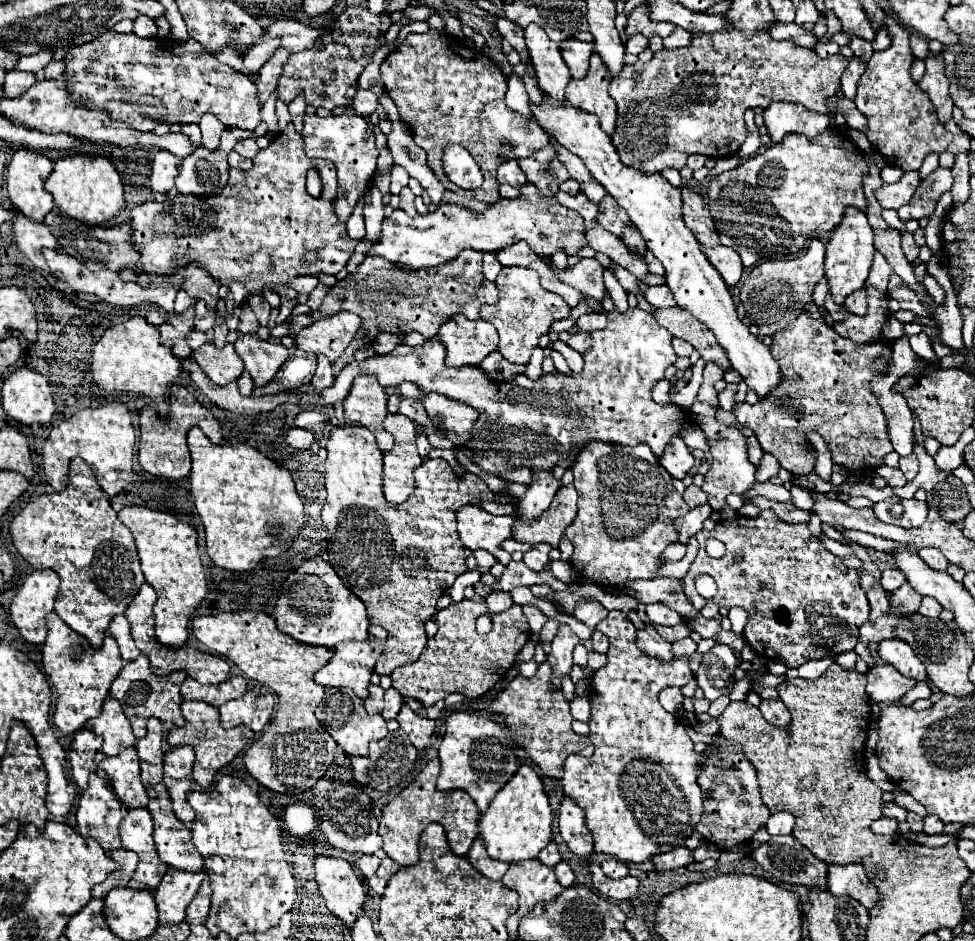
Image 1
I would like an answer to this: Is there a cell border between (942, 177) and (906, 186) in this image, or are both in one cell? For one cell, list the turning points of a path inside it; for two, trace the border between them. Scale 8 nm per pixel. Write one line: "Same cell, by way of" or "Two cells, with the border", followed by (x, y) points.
Two cells, with the border (898, 211), (899, 207), (905, 206), (908, 202), (911, 201), (914, 193), (916, 192), (916, 189), (921, 183), (921, 179)

